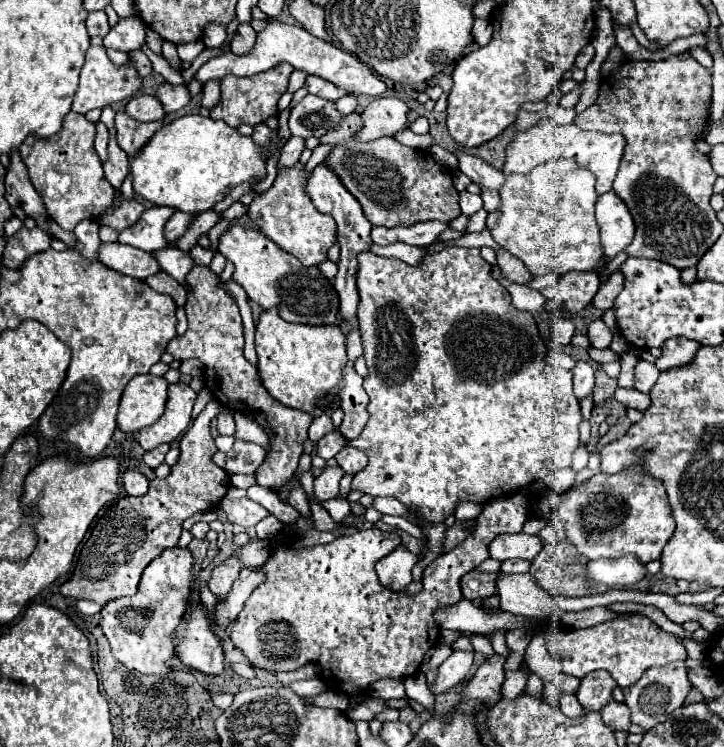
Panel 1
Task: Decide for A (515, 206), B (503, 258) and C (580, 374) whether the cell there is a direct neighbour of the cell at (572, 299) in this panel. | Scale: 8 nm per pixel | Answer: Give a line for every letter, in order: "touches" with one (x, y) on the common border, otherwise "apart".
A: touches (574, 270)
B: apart
C: apart

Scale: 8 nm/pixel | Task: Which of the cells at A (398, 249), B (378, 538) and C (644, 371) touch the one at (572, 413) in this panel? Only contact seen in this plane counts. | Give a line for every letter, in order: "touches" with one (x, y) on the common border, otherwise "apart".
A: touches (398, 258)
B: touches (504, 496)
C: apart

